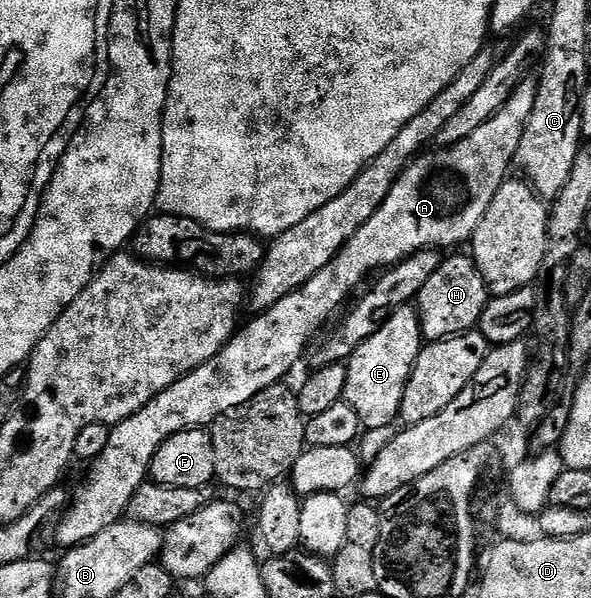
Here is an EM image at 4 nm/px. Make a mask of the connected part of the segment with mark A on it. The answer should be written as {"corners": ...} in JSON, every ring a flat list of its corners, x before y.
{"corners":[[526,75,521,78,521,81,517,85,516,91,509,96,507,103,503,108,495,114,491,119,487,119,487,123,483,123,483,127,479,127,475,131,471,131,471,135,467,135,462,141,454,141,452,145,448,147,437,147,434,153,429,153,430,151,422,152,420,155,414,157,413,161,407,168,401,173,401,178,393,184,390,189,390,193,387,195,385,202,379,206,374,214,371,215,369,221,363,223,357,231,355,231,352,238,346,242,340,251,338,251,337,256,333,261,327,263,322,270,319,270,313,278,308,279,307,283,303,283,301,287,295,290,293,293,288,294,285,298,279,299,278,302,274,303,273,306,266,308,261,311,257,318,254,319,250,325,242,324,238,328,237,332,234,333,233,338,224,345,222,349,207,363,203,363,195,371,191,371,186,375,186,377,181,377,178,381,171,387,167,387,167,391,163,391,155,399,151,399,151,403,147,403,147,407,143,407,135,415,131,415,125,421,120,421,118,425,112,426,109,430,109,438,107,439,107,451,103,451,103,455,99,455,96,461,92,462,88,466,89,474,85,477,85,482,77,489,77,494,74,492,72,494,71,500,67,508,60,514,59,520,56,522,57,525,57,541,64,547,72,547,75,545,84,545,85,542,91,540,95,535,102,533,107,527,111,527,117,521,122,520,129,512,129,504,131,503,131,497,135,495,135,491,139,491,139,487,144,485,147,478,149,477,149,468,151,463,155,459,155,451,159,451,159,447,167,440,171,435,175,435,179,431,184,429,196,429,198,427,209,427,212,426,213,422,221,417,227,411,231,411,235,407,240,405,246,405,252,397,259,395,267,387,278,384,282,380,281,377,284,373,289,373,297,365,297,360,305,353,305,348,309,345,309,340,324,327,329,321,329,316,360,287,365,281,365,276,368,273,376,274,378,270,382,267,392,267,400,264,401,261,412,256,414,253,421,251,422,249,429,250,440,250,449,251,447,249,451,248,452,245,461,245,472,238,473,232,479,227,479,223,483,223,483,219,487,215,487,207,491,207,491,199,495,199,495,191,499,191,501,184,510,176,509,165,514,164,515,158,517,156,517,148,519,147,519,139,523,139,523,131,527,127,527,119,531,115,531,107,535,107,535,95,537,94,537,82,538,78,532,75]]}

